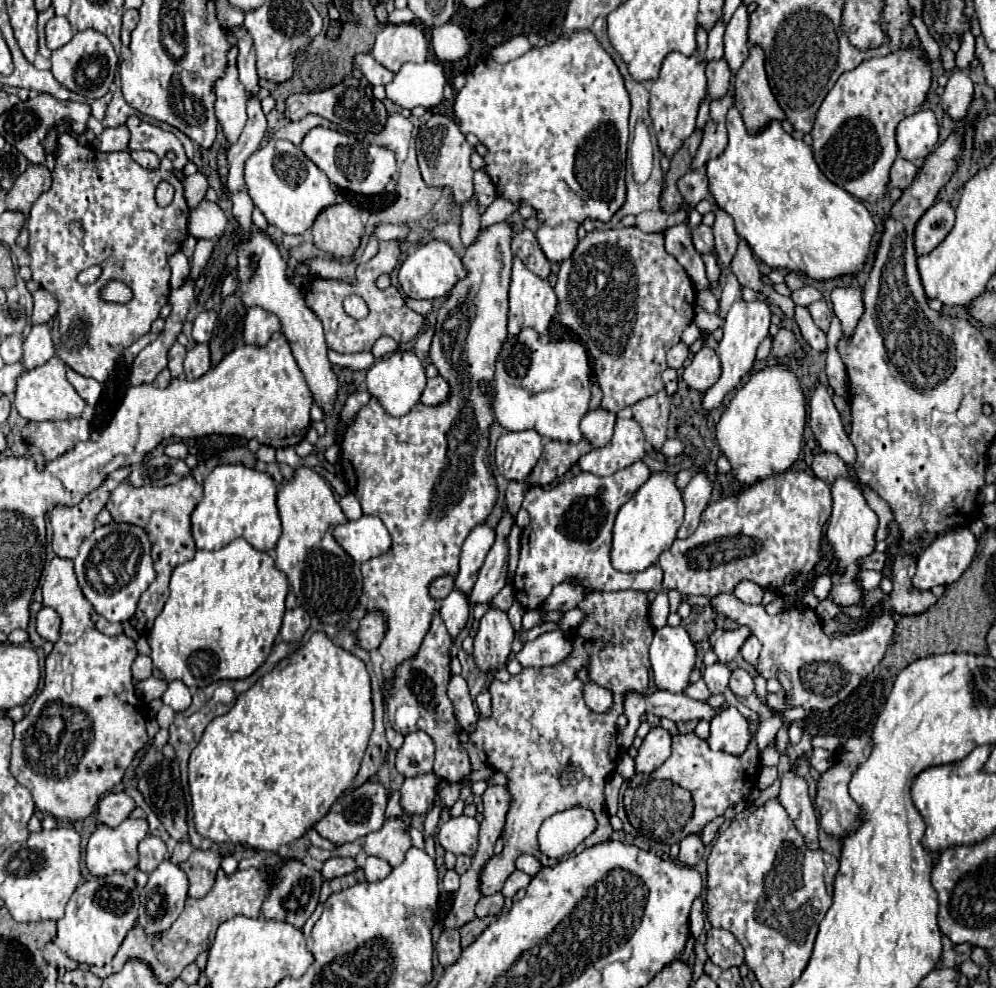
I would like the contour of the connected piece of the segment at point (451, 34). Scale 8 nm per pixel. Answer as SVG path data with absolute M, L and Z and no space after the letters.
M446 24L446 26L438 26L432 30L432 48L438 60L454 62L454 60L464 58L470 46L460 26Z

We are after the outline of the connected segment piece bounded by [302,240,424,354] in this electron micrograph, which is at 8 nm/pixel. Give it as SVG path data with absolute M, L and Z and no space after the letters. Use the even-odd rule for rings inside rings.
M388 240L388 242L380 242L378 254L368 260L366 264L358 264L356 266L356 274L354 274L354 282L344 282L344 280L328 280L328 278L312 278L310 282L306 282L302 286L302 294L304 294L304 302L306 306L320 318L323 324L326 344L329 349L339 352L340 354L352 354L352 352L362 352L362 350L372 350L374 342L380 336L390 336L398 342L410 342L414 340L414 336L420 332L420 328L424 326L424 316L414 312L412 308L406 306L402 294L390 286L386 290L380 290L376 286L376 278L382 274L390 274L400 258L400 242L398 240ZM350 294L358 294L366 300L366 304L370 306L370 314L364 320L354 320L352 316L348 316L342 308L342 300Z

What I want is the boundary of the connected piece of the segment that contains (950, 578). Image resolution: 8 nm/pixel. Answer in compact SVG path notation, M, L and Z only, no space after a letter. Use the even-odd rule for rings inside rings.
M968 528L946 532L918 556L918 572L912 582L920 590L956 582L970 566L976 546L978 542Z

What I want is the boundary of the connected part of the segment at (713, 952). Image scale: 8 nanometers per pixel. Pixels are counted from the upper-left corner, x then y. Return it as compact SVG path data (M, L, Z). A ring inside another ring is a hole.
M710 928L704 948L706 948L708 958L720 968L740 966L744 962L744 950L740 942L734 938L734 934L728 930Z

